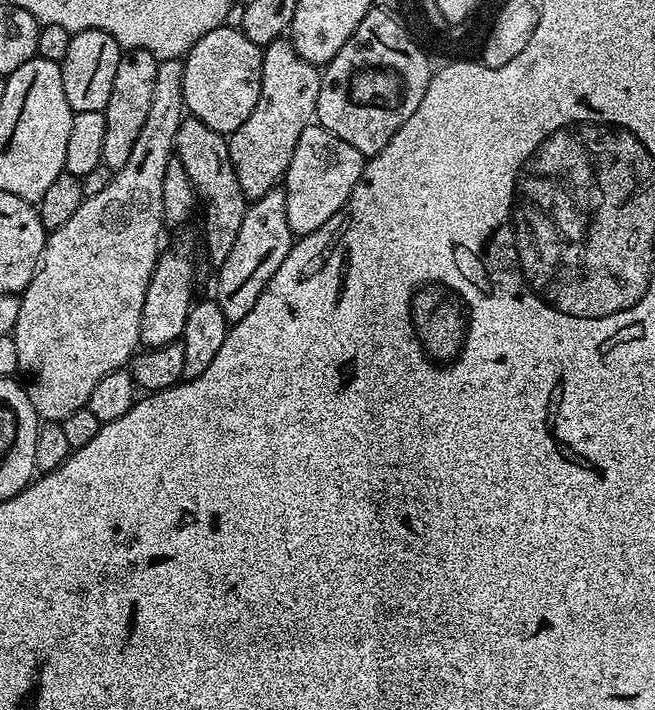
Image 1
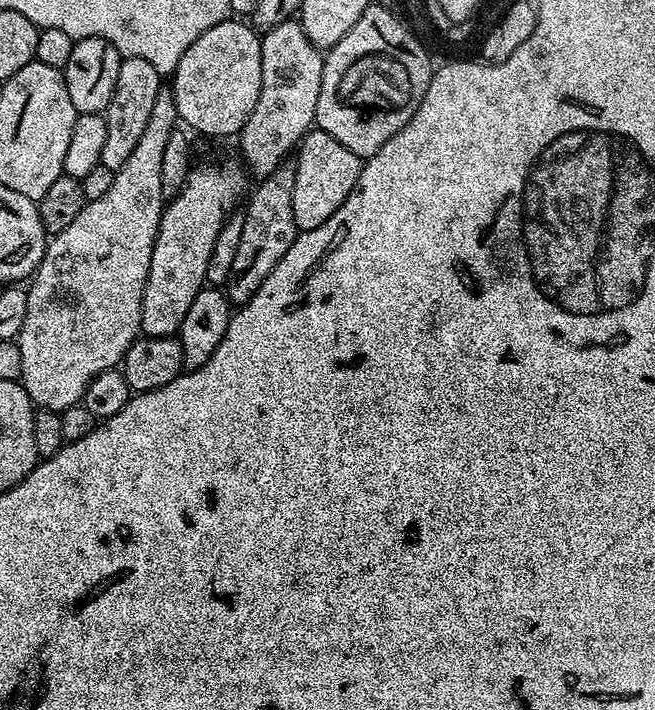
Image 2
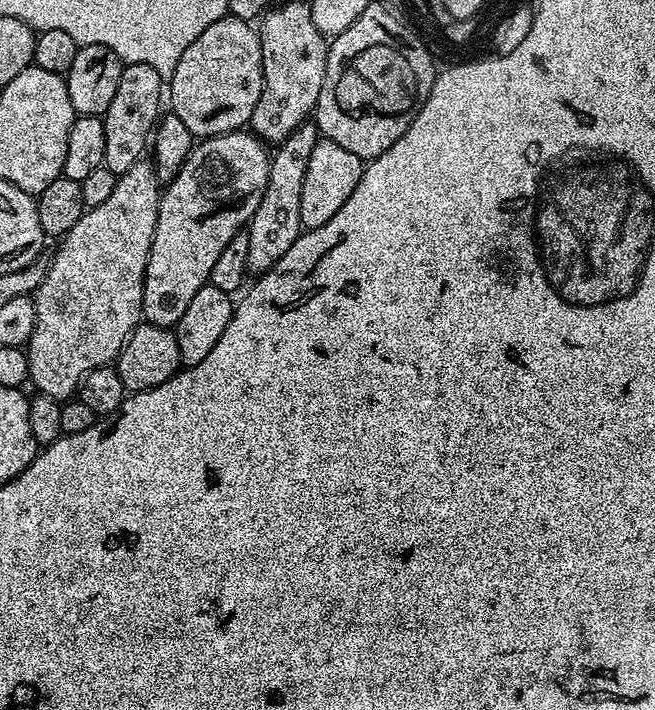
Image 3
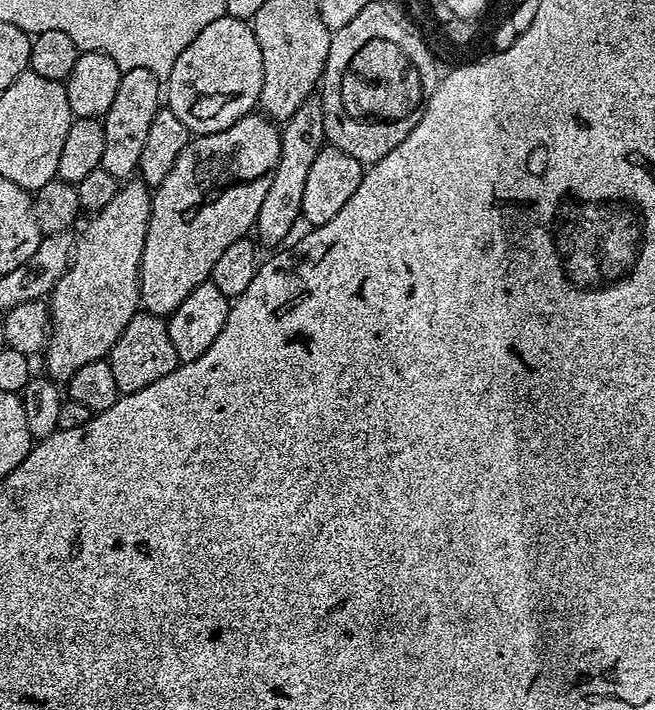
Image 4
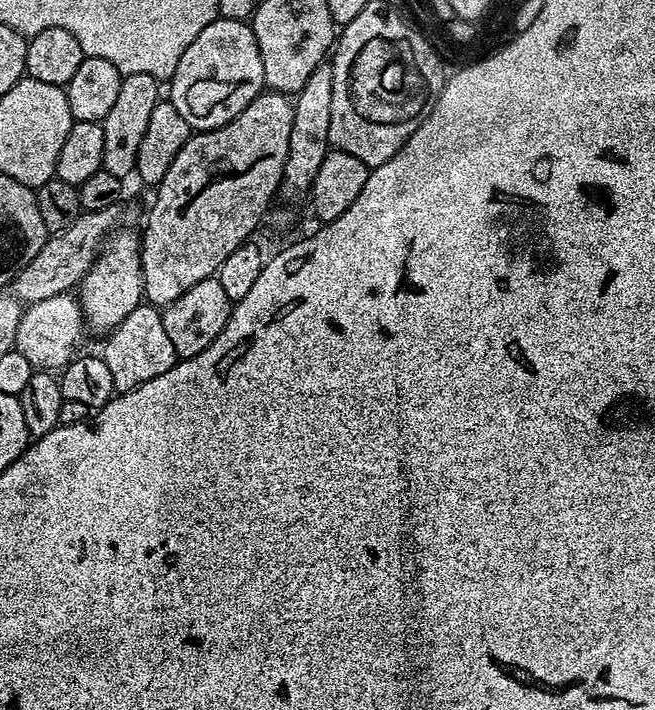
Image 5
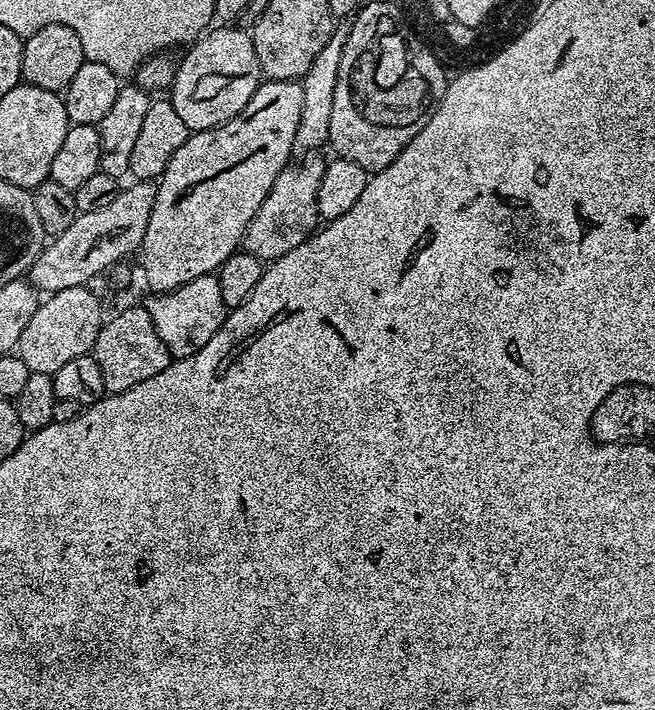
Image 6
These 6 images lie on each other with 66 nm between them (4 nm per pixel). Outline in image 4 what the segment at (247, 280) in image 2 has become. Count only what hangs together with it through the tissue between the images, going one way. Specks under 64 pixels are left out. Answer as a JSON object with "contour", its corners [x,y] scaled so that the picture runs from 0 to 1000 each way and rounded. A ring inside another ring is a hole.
{"contour":[[[479,132],[443,168],[432,170],[427,180],[431,217],[424,223],[424,239],[418,245],[418,256],[412,256],[412,268],[400,283],[400,296],[394,296],[394,307],[388,323],[395,342],[414,352],[429,348],[427,344],[446,327],[452,310],[460,308],[461,273],[467,269],[467,251],[479,230],[479,223],[498,206],[498,166],[495,165],[495,144],[487,134]]]}

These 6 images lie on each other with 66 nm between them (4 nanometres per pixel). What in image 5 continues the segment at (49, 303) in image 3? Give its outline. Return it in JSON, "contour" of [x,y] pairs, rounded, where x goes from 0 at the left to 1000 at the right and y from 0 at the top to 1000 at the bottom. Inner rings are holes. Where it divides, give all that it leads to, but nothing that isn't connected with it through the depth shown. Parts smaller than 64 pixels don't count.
{"contour":[[[183,318],[159,339],[156,354],[137,375],[133,386],[122,393],[119,421],[122,435],[128,439],[128,455],[154,470],[163,470],[198,442],[220,423],[220,393],[217,392],[217,369],[214,346],[217,332],[212,325]]]}

